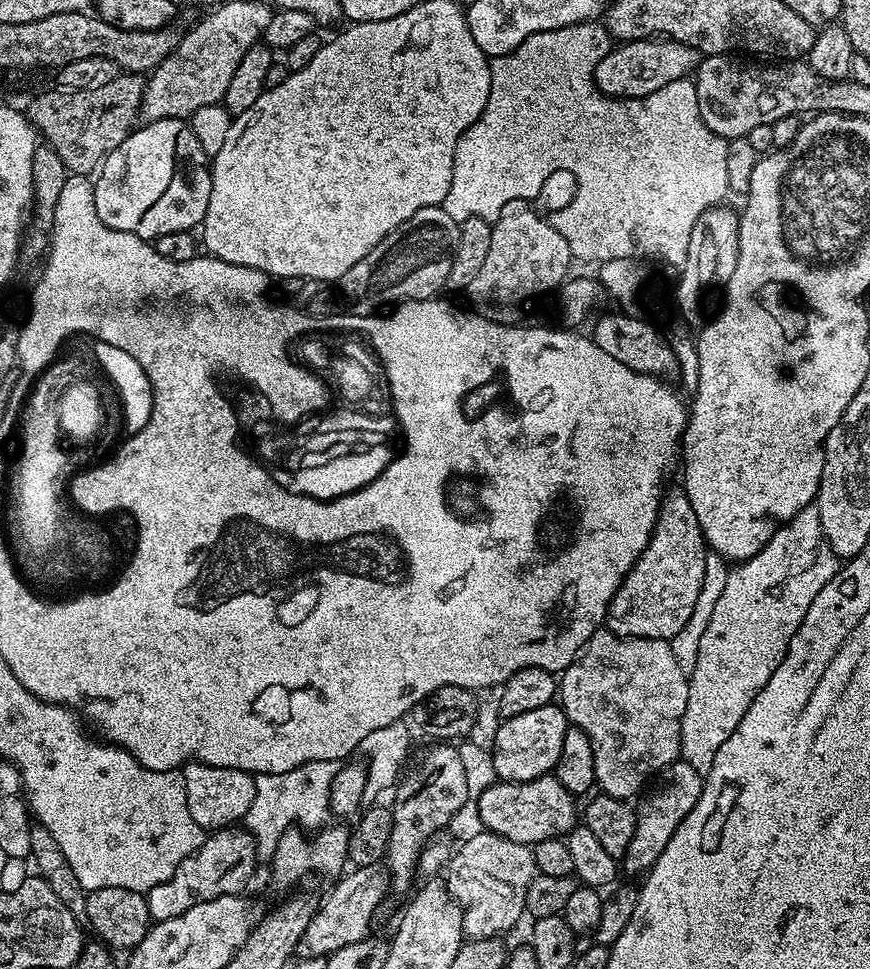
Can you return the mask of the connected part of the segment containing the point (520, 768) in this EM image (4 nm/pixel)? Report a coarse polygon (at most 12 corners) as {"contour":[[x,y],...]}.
{"contour":[[559,703],[509,716],[490,741],[497,777],[549,775],[570,727]]}

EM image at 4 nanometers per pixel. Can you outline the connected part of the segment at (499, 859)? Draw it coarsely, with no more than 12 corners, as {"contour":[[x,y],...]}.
{"contour":[[483,830],[446,869],[469,939],[525,915],[532,848]]}

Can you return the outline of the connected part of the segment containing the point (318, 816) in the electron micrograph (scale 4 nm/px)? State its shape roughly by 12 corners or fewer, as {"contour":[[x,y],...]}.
{"contour":[[337,761],[255,777],[242,824],[257,857],[288,828],[329,823]]}

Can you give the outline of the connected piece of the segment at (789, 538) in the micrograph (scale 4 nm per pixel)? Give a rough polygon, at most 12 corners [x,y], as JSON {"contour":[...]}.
{"contour":[[815,506],[729,571],[683,761],[707,774],[838,557]]}

